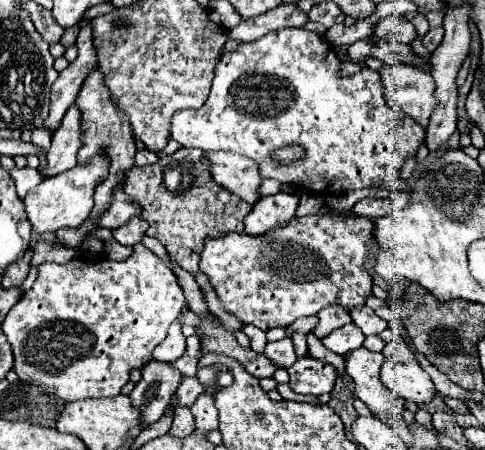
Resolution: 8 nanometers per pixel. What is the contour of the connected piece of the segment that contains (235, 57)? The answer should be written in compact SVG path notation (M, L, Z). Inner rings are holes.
M281 29L281 31L275 31L275 33L269 33L257 41L251 41L251 43L241 43L237 47L237 51L233 53L223 53L217 67L215 67L215 77L213 77L213 87L211 87L211 93L209 93L209 99L205 101L203 107L199 107L197 111L179 111L173 115L171 119L171 137L175 141L179 141L183 147L197 147L197 149L203 149L203 151L235 151L239 155L245 155L253 161L259 163L259 173L261 177L273 177L273 179L279 179L281 183L289 183L297 189L305 189L305 191L313 191L313 193L333 193L335 191L335 183L345 189L345 191L351 191L351 189L363 189L363 187L384 187L388 188L394 186L396 180L401 178L399 176L399 169L403 167L403 163L413 157L417 153L417 149L423 145L423 139L425 139L425 129L415 121L411 119L407 113L403 113L401 109L393 109L385 103L385 97L383 97L383 81L381 81L381 75L369 67L363 67L359 73L351 75L351 77L341 77L339 73L339 59L333 51L329 51L329 45L327 41L313 33L313 31L307 31L307 29ZM289 143L299 143L305 151L305 155L297 161L291 161L291 163L281 163L279 159L275 159L275 151L287 147Z

